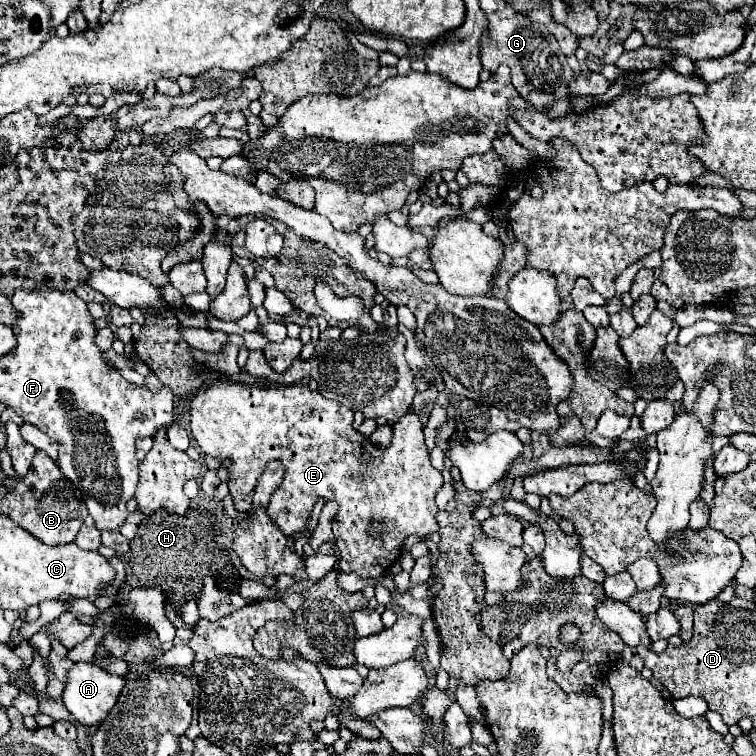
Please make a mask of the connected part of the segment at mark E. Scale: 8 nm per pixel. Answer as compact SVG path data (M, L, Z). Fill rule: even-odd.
M224 373L196 389L190 399L190 431L196 445L228 469L228 487L238 511L252 507L252 491L260 473L272 459L280 459L286 475L266 507L270 519L284 535L294 535L304 531L318 497L340 503L332 527L342 555L340 571L380 577L400 557L402 541L408 536L425 537L438 531L434 497L444 479L430 463L422 423L414 411L396 421L388 449L376 447L368 437L354 431L352 419L352 409L310 391L304 383L252 387L232 381ZM372 519L384 526L380 537L366 533Z

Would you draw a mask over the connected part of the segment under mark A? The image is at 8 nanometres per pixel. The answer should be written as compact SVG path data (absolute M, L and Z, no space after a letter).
M78 661L74 663L72 669L68 669L68 683L62 691L62 701L66 709L74 715L74 719L86 727L94 727L104 721L108 711L114 707L116 697L120 695L124 687L124 679L118 675L110 675L104 669L96 667L94 663L88 661Z

